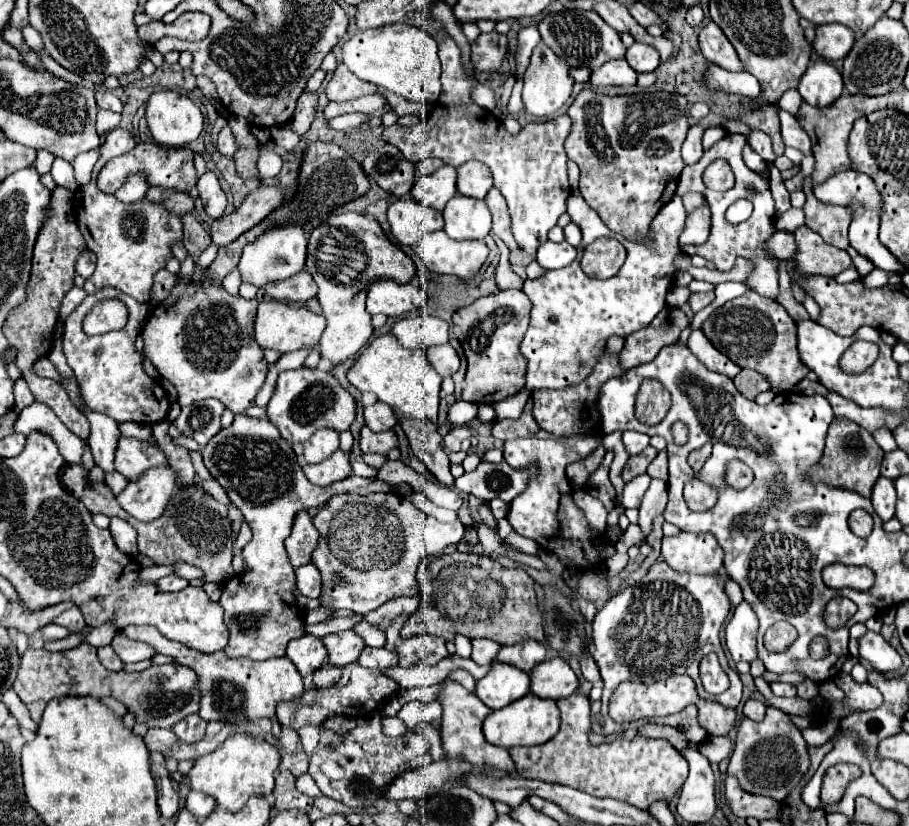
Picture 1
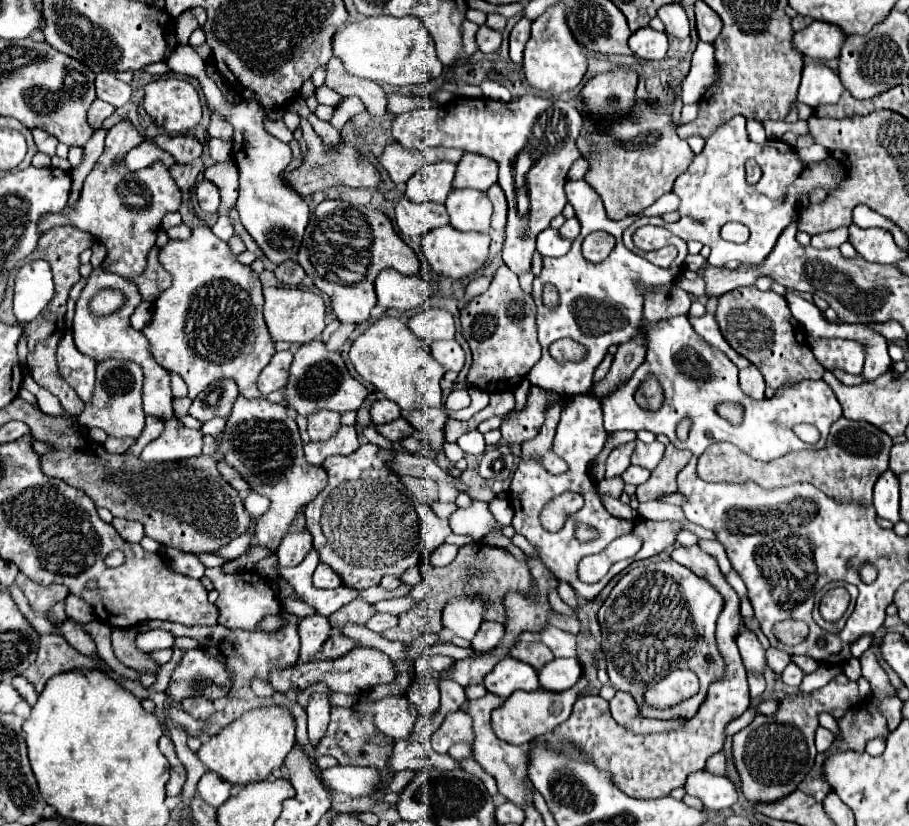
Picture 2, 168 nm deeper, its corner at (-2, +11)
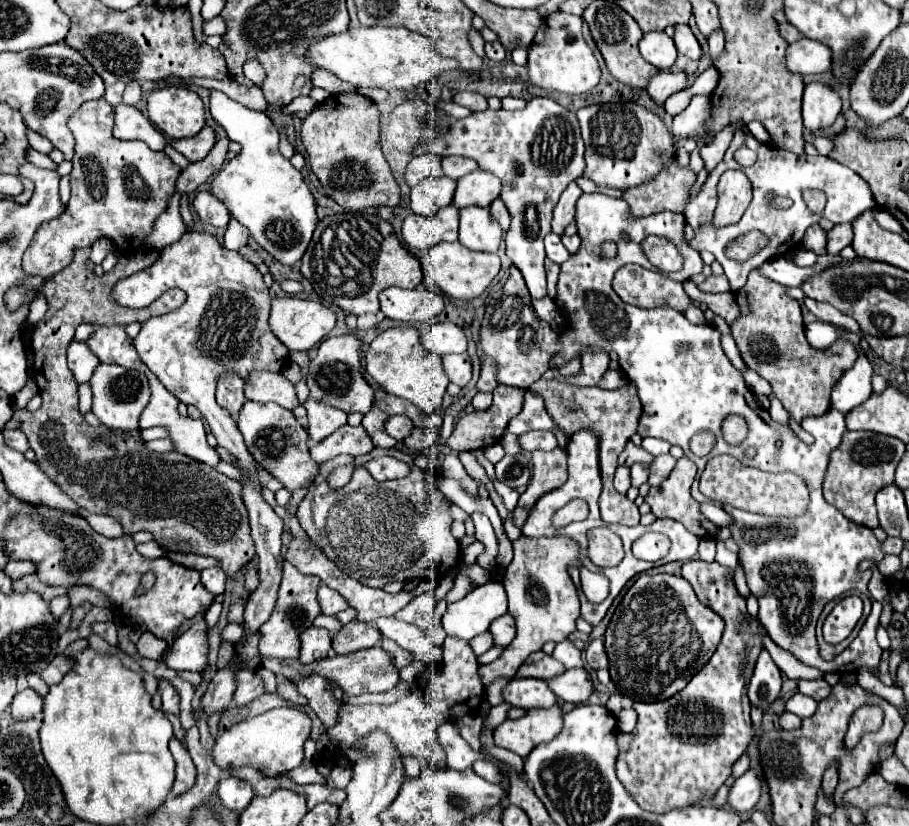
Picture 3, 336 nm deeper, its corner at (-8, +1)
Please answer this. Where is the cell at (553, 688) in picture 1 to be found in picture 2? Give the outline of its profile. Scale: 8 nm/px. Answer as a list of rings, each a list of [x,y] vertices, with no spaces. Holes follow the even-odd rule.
[[[554,658],[550,664],[544,664],[542,670],[538,670],[540,686],[546,690],[562,692],[572,688],[582,676],[582,666],[576,658]]]

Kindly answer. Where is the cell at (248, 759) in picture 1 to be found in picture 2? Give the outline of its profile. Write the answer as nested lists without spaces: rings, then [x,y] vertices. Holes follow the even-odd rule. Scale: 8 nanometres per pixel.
[[[280,706],[256,708],[242,714],[238,720],[234,720],[226,728],[222,728],[216,736],[208,738],[208,742],[202,744],[196,756],[206,766],[206,770],[216,772],[218,776],[222,776],[222,780],[234,786],[266,780],[272,774],[272,770],[284,764],[284,758],[292,750],[294,728],[296,728],[294,718],[286,708],[280,708]]]

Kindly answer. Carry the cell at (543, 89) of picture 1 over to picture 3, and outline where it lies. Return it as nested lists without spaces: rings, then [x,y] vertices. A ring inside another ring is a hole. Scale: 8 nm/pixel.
[[[554,12],[544,18],[534,42],[528,48],[528,76],[530,82],[564,94],[584,94],[590,92],[600,80],[600,66],[582,36],[582,18],[566,12]]]

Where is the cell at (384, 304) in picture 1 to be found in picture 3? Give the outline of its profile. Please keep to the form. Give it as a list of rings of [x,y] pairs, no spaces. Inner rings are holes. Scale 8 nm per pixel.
[[[392,286],[380,292],[380,308],[392,320],[428,322],[444,310],[444,298],[426,286],[414,290]]]

